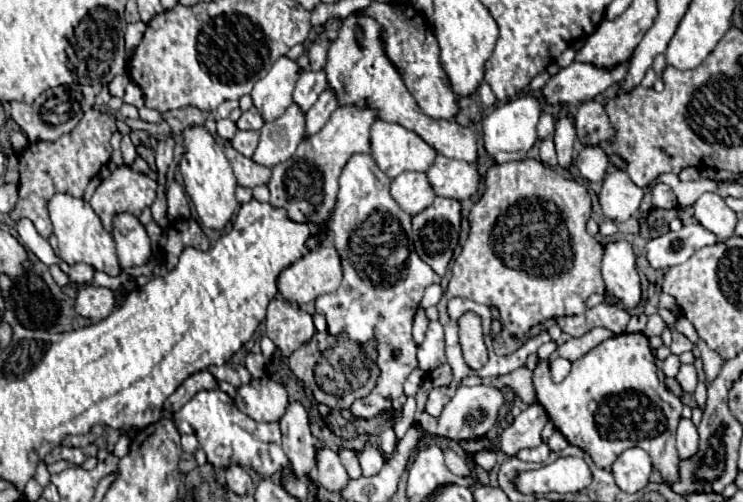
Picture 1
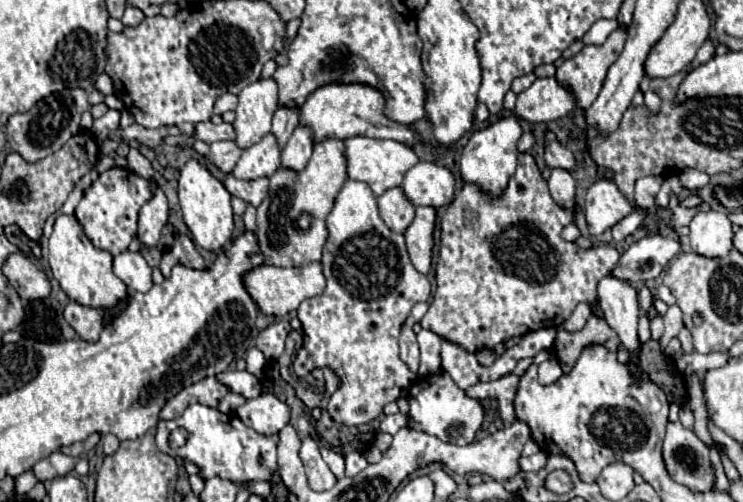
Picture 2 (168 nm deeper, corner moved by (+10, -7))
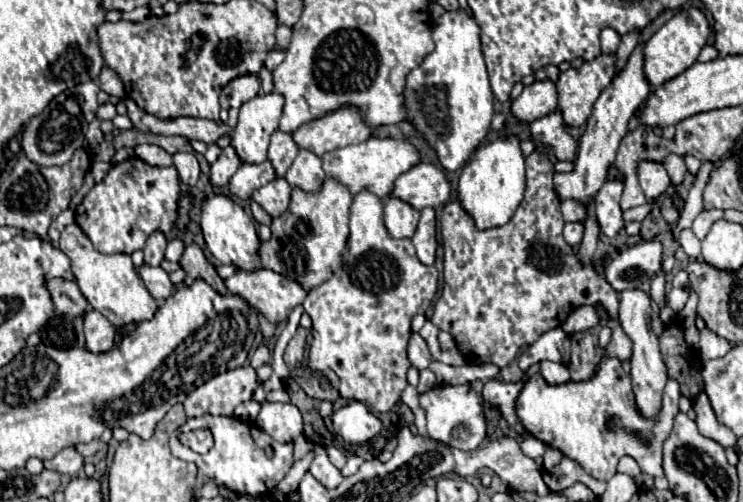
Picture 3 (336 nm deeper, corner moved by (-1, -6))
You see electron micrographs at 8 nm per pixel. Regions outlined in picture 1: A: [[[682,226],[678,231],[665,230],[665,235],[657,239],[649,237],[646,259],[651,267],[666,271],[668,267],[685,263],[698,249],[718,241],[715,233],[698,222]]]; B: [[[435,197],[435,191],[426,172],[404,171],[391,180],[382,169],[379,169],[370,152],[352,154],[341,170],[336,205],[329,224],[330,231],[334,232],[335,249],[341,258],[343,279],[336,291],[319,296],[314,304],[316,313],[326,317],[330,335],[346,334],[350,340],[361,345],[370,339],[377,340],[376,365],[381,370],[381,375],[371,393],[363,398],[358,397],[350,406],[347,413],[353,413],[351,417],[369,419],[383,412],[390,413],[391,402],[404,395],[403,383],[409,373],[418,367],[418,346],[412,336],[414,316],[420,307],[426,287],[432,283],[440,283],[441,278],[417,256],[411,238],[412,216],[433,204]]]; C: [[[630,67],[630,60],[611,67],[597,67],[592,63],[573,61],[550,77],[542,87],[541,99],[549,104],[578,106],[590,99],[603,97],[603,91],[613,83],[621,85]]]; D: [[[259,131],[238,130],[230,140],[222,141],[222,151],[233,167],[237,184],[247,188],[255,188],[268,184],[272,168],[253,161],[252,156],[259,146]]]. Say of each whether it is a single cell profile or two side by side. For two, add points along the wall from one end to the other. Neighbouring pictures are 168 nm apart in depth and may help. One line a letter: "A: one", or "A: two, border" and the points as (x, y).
A: one
B: two, border (392, 180), (389, 188), (392, 198), (412, 215)
C: one
D: two, border (230, 139), (230, 143), (236, 150), (251, 158)

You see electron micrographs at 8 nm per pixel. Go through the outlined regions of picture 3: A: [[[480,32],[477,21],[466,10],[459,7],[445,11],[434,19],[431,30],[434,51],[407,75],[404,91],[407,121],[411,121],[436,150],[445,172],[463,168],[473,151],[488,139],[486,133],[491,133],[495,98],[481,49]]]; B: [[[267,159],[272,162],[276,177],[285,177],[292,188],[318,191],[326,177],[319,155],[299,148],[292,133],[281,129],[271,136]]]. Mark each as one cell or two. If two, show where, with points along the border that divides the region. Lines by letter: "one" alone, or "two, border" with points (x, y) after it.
A: one
B: two, border (301, 149), (285, 171), (285, 176)

